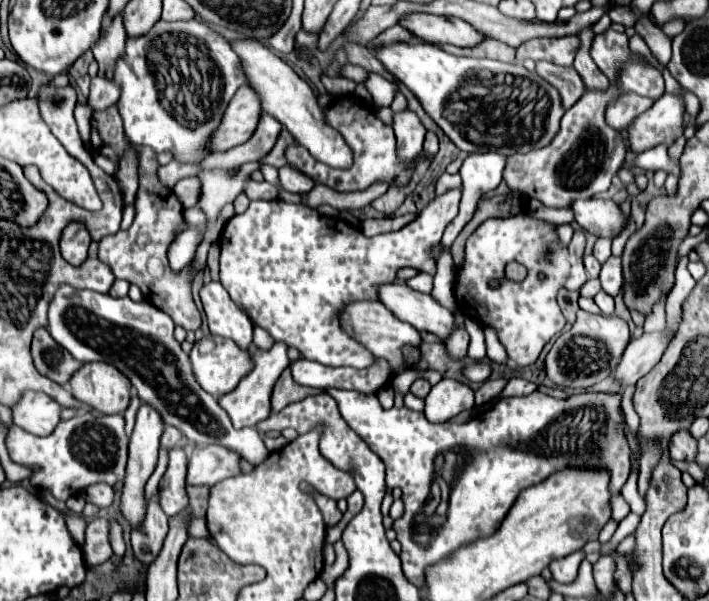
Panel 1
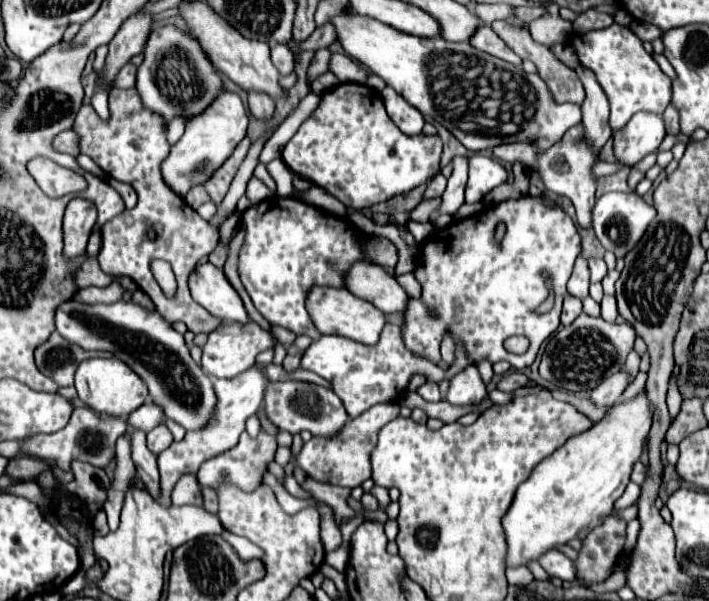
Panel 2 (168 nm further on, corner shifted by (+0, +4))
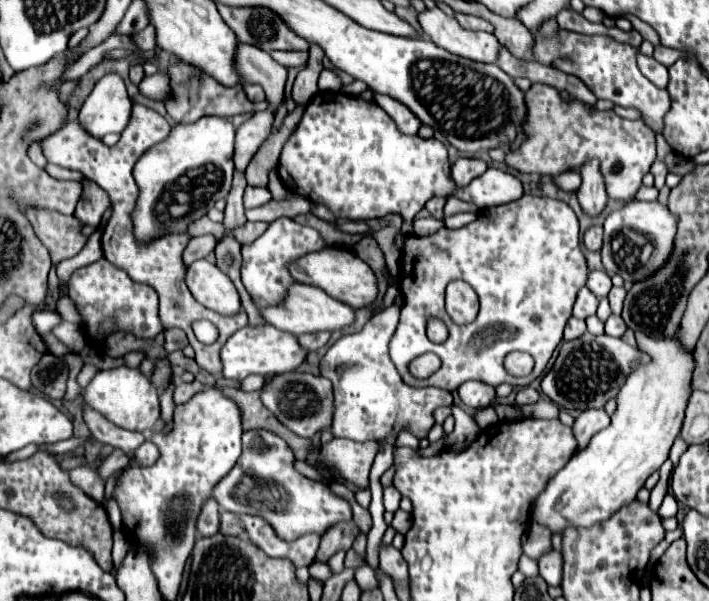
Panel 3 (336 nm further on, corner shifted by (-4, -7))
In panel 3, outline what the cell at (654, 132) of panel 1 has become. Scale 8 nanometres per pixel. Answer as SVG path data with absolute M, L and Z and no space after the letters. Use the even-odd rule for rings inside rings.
M535 84L527 96L531 120L523 132L529 136L519 150L507 150L507 164L519 172L561 174L571 168L579 170L583 160L597 156L603 164L607 194L615 200L631 200L641 186L643 176L655 162L655 132L641 120L625 120L615 112L587 112L581 102L563 102L557 88Z

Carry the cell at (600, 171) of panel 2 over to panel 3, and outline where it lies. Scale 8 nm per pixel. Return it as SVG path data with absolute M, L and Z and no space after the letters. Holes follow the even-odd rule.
M563 172L555 178L555 182L561 190L567 190L567 192L573 190L575 192L581 186L581 176L579 176L579 172Z

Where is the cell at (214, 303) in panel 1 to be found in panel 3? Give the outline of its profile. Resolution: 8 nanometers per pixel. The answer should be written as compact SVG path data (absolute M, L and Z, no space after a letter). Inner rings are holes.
M207 260L193 262L187 268L185 282L193 298L213 312L219 312L223 316L235 316L243 310L233 282Z

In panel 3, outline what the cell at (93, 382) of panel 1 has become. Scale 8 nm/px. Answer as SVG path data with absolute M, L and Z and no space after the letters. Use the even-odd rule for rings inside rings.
M121 366L113 370L101 370L95 374L95 378L83 388L83 402L87 402L89 408L105 416L109 422L133 430L133 432L145 432L151 430L159 420L159 400L157 390L151 384L149 378L145 378L139 370Z

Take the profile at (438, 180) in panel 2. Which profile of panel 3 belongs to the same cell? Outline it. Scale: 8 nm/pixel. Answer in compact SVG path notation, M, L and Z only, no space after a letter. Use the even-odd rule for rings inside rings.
M443 196L441 198L431 198L425 204L425 208L431 212L431 216L433 218L439 218L439 220L443 220L443 206L445 206L445 198Z

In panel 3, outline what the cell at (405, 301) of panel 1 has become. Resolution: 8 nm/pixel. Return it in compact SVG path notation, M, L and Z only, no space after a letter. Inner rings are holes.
M327 246L323 252L315 252L311 256L303 256L295 268L295 278L301 280L303 284L313 284L323 288L329 296L349 304L351 308L369 308L375 306L379 288L377 288L377 276L369 268L367 262L363 262L359 256L355 256L351 250L343 250L339 246Z

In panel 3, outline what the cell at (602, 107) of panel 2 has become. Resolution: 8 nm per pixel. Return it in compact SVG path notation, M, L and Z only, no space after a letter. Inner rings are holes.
M591 158L587 160L583 166L581 166L581 176L583 176L583 184L581 188L577 190L577 198L579 198L579 204L581 208L595 216L599 214L603 208L605 208L605 202L607 202L607 192L605 192L605 180L603 180L603 174L599 170L599 160L597 158Z

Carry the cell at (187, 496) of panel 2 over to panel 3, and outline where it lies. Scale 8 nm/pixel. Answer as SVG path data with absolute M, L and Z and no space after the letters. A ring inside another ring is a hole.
M207 500L197 518L197 532L203 536L211 536L219 530L219 504L215 500Z

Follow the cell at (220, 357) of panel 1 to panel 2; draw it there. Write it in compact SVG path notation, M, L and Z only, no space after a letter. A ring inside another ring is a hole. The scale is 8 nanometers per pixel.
M225 321L221 323L219 329L215 329L205 347L203 347L203 371L209 375L209 377L225 377L225 379L231 379L243 371L247 371L251 365L255 365L255 357L261 353L261 351L267 351L267 349L273 349L277 343L277 337L265 329L261 329L255 321L247 321L247 325L239 325L235 321Z

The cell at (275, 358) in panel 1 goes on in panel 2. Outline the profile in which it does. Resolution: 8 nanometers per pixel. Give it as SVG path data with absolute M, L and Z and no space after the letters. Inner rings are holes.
M253 365L239 377L213 381L217 405L215 405L215 417L211 417L209 425L205 425L199 431L187 431L187 435L181 441L173 441L163 453L157 455L159 475L161 475L161 491L159 491L159 497L155 497L155 501L159 505L167 505L167 507L171 505L171 489L175 487L175 481L179 481L179 477L183 473L197 475L203 461L217 457L219 453L225 453L227 449L231 449L239 443L239 435L245 431L243 425L245 425L247 417L255 415L263 403L263 393L265 393L265 385L267 385L263 369L265 367Z

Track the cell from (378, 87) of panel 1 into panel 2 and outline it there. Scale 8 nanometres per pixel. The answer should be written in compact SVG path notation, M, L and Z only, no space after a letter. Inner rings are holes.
M333 53L329 61L329 71L341 81L341 83L365 83L367 71L361 69L351 57L343 53Z

